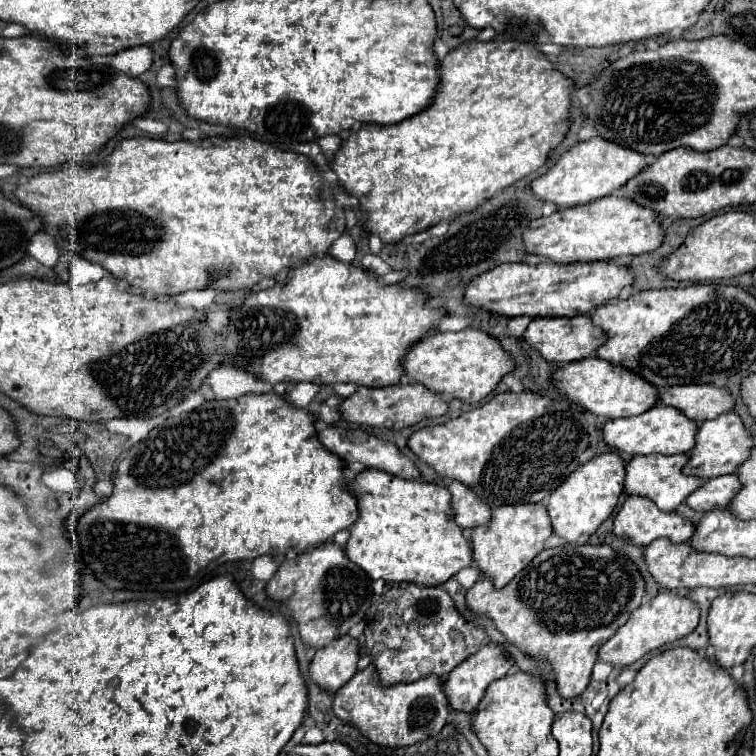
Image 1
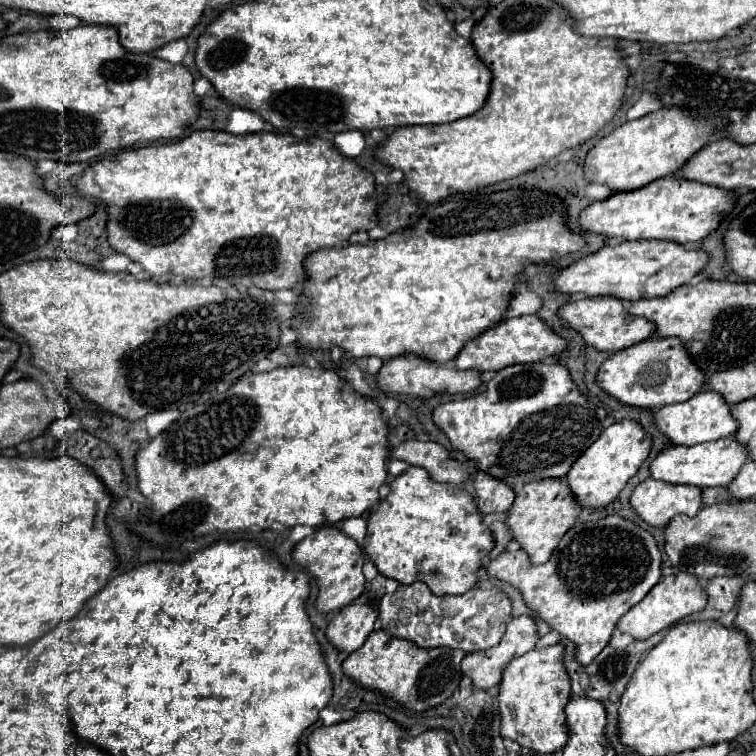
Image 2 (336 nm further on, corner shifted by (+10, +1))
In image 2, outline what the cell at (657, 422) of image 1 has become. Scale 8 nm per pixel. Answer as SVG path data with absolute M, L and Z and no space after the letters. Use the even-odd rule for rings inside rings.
M702 390L680 404L662 406L660 410L654 412L654 426L662 436L666 436L672 444L678 446L696 446L702 442L720 440L730 436L738 428L736 420L730 416L730 408L724 404L724 398L712 390Z

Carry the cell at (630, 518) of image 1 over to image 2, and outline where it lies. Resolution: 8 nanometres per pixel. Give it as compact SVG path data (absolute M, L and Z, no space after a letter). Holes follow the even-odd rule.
M648 478L634 488L630 506L646 524L666 526L678 514L696 516L700 492L698 488L672 488L672 484Z

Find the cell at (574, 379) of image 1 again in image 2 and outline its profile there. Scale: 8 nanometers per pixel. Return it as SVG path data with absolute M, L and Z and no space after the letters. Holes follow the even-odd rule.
M644 340L614 352L598 368L596 384L626 406L638 408L662 408L666 404L686 402L704 386L704 372L700 372L688 356L684 356L684 344L680 340Z

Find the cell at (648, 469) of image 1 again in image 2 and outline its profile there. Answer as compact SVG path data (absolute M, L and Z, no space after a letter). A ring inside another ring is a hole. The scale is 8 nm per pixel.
M734 436L704 442L698 446L670 446L662 450L650 464L650 476L668 484L684 484L696 488L710 488L710 486L728 486L734 476L740 472L746 460L746 450L742 444L734 440Z

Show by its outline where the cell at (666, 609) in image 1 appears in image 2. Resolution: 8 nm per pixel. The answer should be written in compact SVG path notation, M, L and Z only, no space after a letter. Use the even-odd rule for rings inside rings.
M676 572L670 576L664 576L662 582L658 582L652 592L634 608L628 610L618 622L618 630L624 634L630 634L634 640L646 640L652 634L668 628L670 624L678 624L682 618L700 612L706 606L706 592L700 588L698 578L688 576L686 572Z

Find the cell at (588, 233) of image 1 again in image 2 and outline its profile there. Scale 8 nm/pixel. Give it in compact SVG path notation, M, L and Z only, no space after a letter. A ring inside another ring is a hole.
M680 174L654 180L638 190L618 192L602 202L592 202L580 212L582 230L620 240L670 240L678 244L700 242L718 228L718 222L732 210L730 192L680 178Z

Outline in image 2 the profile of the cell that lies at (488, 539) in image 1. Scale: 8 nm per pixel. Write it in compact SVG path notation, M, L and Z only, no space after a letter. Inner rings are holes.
M538 480L532 484L524 484L524 488L516 492L516 498L504 522L512 538L520 542L522 550L528 554L530 564L538 566L548 562L556 544L576 524L576 518L580 512L582 508L572 500L572 492L568 492L562 480Z

